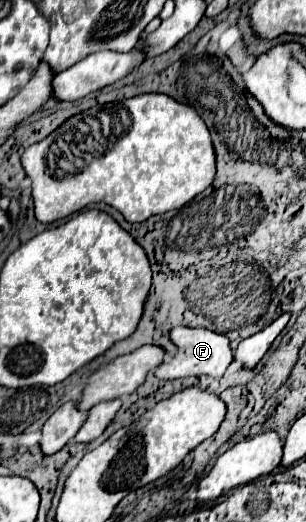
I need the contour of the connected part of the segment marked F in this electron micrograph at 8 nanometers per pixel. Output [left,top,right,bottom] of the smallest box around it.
[154,327,232,379]

